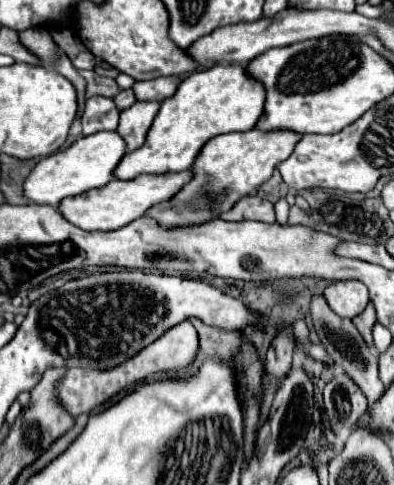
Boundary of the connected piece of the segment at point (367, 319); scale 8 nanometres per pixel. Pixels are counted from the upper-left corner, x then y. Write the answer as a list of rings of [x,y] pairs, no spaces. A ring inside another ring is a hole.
[[[369,301],[368,305],[366,306],[366,309],[358,315],[358,317],[354,317],[352,319],[352,323],[356,325],[356,329],[360,331],[360,335],[364,337],[364,341],[372,347],[374,345],[373,343],[373,336],[372,336],[372,328],[374,326],[374,323],[376,323],[377,317],[376,312],[374,309],[374,305],[371,301]]]

